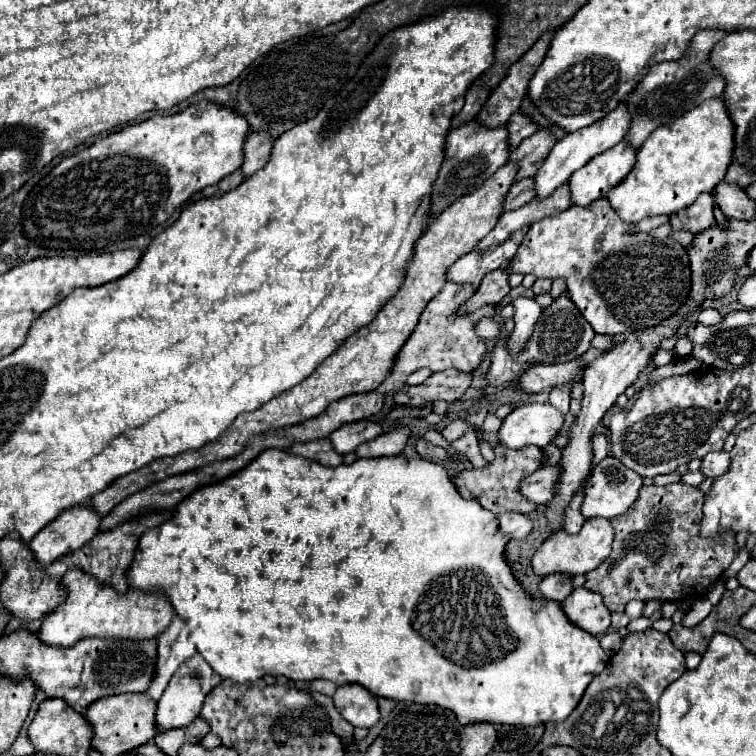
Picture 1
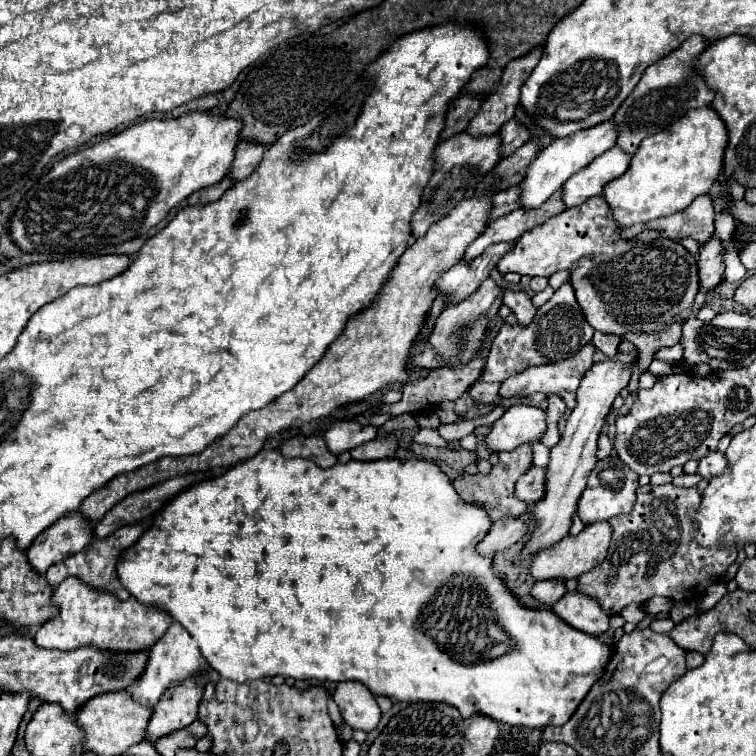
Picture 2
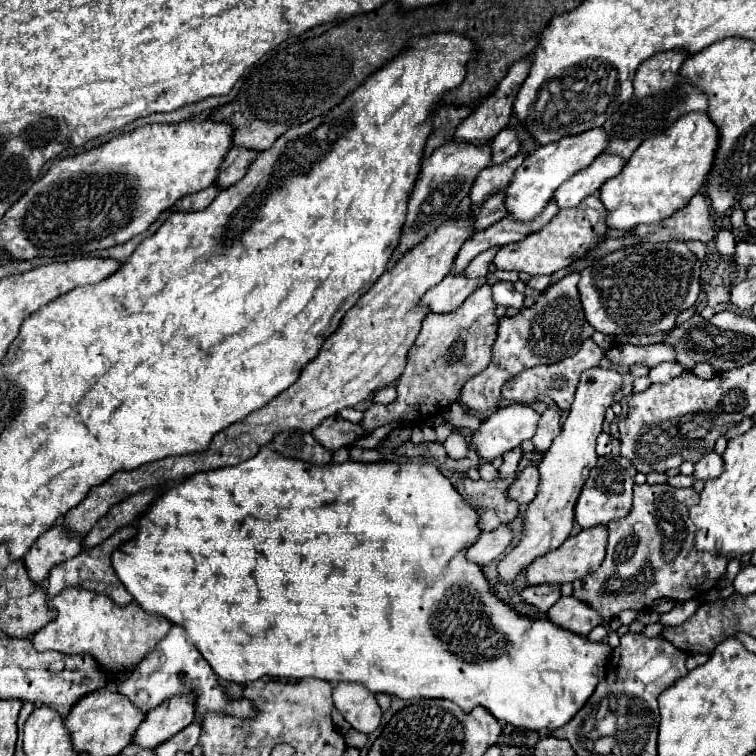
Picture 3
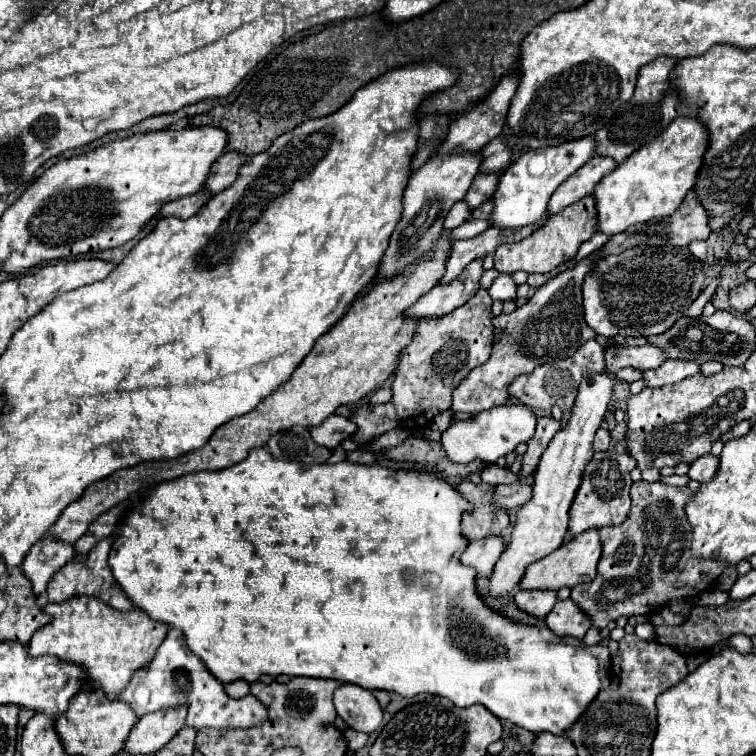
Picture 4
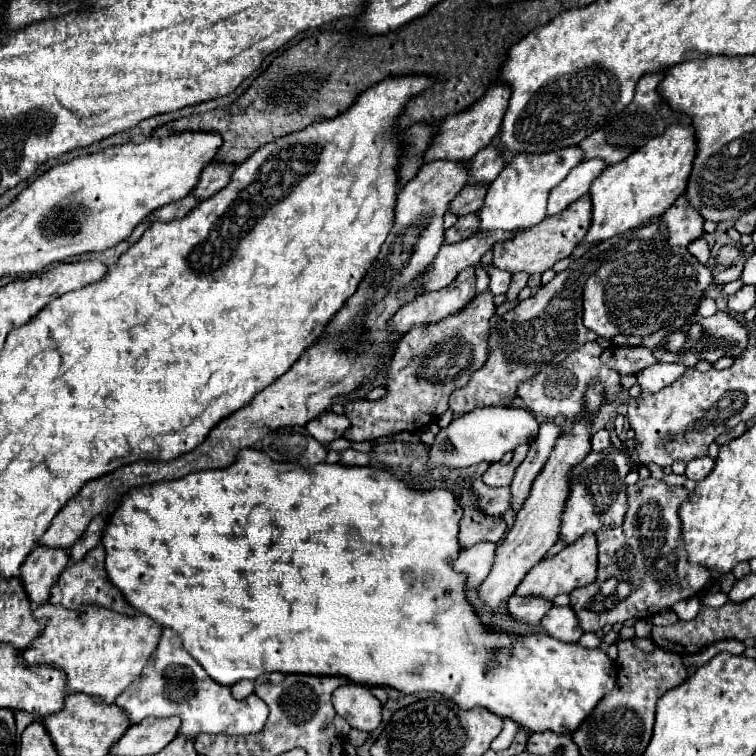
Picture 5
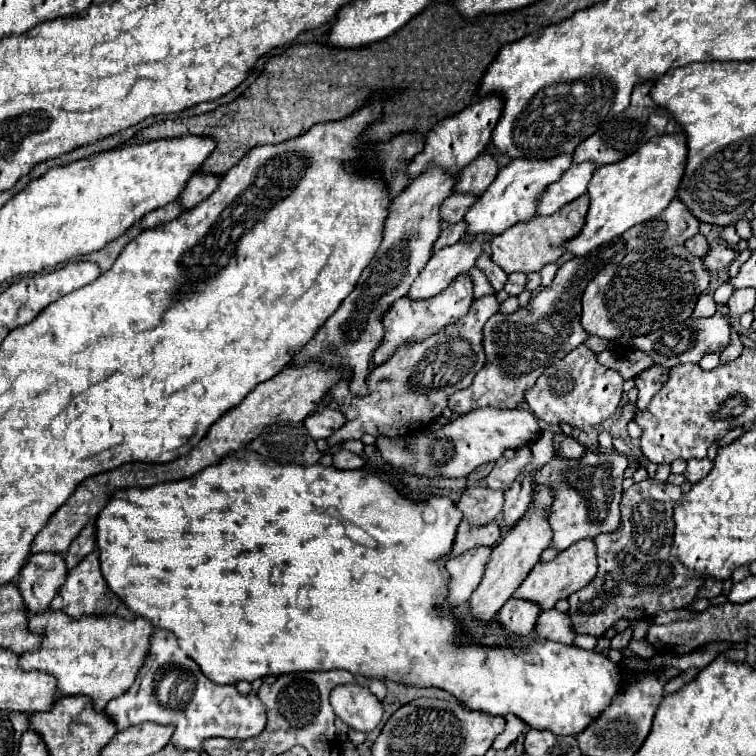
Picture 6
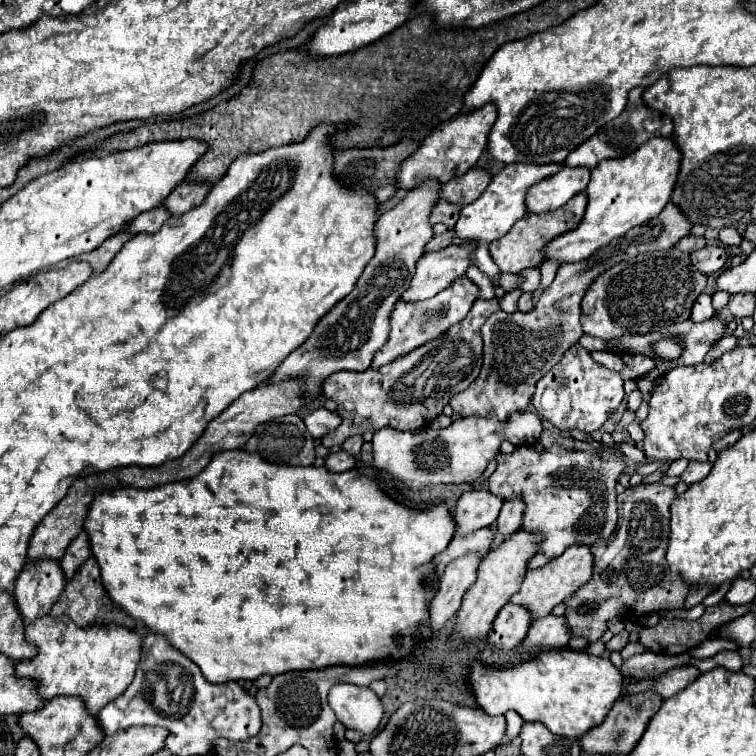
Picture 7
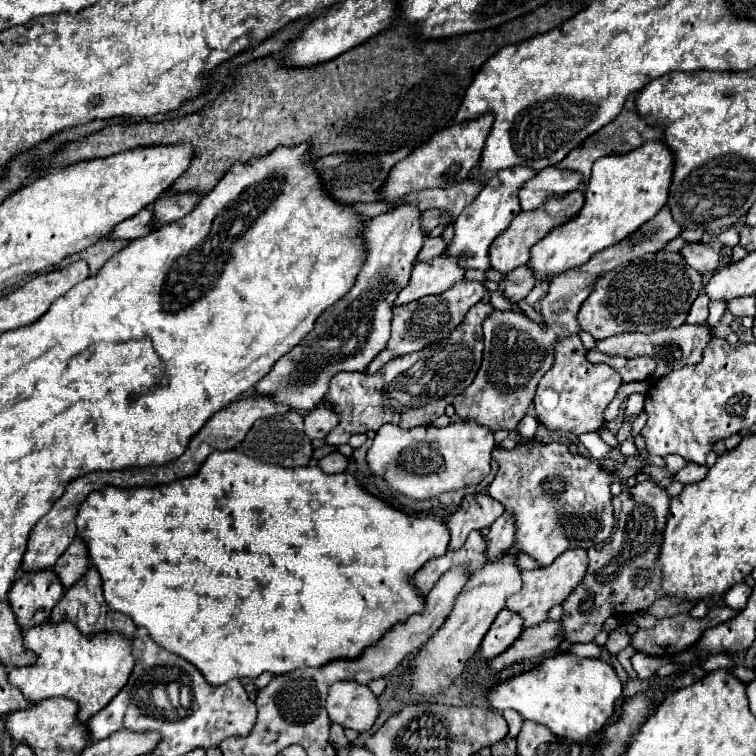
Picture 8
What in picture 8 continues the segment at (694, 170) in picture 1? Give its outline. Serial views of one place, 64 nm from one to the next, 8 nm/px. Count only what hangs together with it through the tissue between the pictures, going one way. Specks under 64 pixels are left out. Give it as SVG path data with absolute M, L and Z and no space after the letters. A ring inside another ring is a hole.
M662 140L646 142L640 148L628 152L624 156L604 156L602 160L596 160L596 164L592 166L592 176L590 176L588 188L586 188L584 208L580 210L580 214L574 220L570 220L564 226L558 226L556 230L552 230L546 238L542 238L532 248L530 268L534 268L538 278L544 278L544 276L552 278L568 268L588 262L590 256L594 256L596 252L608 248L610 244L624 240L628 234L638 230L644 222L652 220L660 212L660 208L666 204L670 184L672 184L672 152L668 150L668 146Z

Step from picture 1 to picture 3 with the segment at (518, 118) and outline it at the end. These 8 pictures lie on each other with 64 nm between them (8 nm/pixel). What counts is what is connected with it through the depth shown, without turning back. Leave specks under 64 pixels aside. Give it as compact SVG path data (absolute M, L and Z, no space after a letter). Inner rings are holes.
M504 128L492 142L492 162L500 164L508 158L512 158L520 150L520 140L516 136L514 128Z

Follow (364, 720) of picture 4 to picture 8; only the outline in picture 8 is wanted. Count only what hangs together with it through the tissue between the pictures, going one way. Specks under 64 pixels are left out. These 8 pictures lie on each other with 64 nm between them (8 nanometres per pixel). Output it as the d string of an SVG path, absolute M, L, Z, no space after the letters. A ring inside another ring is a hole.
M344 680L332 684L328 690L326 710L332 722L344 728L366 732L374 726L380 714L380 704L368 686Z

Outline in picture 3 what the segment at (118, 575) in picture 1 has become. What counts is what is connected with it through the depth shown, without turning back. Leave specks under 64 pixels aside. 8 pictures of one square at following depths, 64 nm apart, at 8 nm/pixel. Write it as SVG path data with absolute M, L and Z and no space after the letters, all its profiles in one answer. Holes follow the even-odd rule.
M124 526L120 528L118 532L114 532L108 540L104 540L102 544L98 544L96 548L86 548L82 550L78 556L54 566L48 574L48 596L56 596L62 588L66 586L84 586L84 588L90 588L90 590L96 590L98 594L106 594L110 596L116 604L124 606L124 604L130 604L132 602L132 596L122 588L112 564L110 564L110 556L112 552L122 544L122 542L128 542L132 536L136 536L136 526Z

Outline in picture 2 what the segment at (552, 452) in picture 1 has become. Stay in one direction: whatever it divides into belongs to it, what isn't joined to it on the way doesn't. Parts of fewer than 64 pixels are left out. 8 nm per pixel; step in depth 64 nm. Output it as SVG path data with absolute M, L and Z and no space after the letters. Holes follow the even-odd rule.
M541 442L530 443L533 451L533 464L538 467L546 468L549 463L550 449Z

